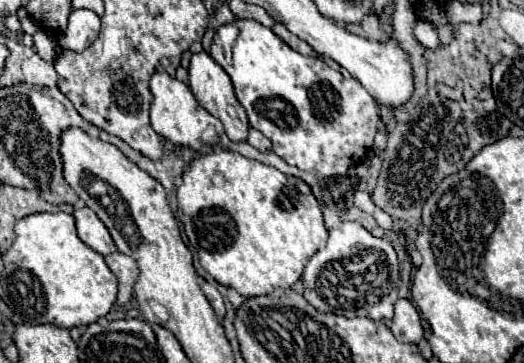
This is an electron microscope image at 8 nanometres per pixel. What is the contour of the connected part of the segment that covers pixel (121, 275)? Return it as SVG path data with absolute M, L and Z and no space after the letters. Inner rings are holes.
M115 252L115 254L109 254L105 256L107 260L107 266L113 270L113 274L117 276L119 280L119 294L117 294L117 304L123 306L127 304L131 298L133 298L133 286L137 282L137 276L139 276L139 268L137 268L137 262L121 252Z

